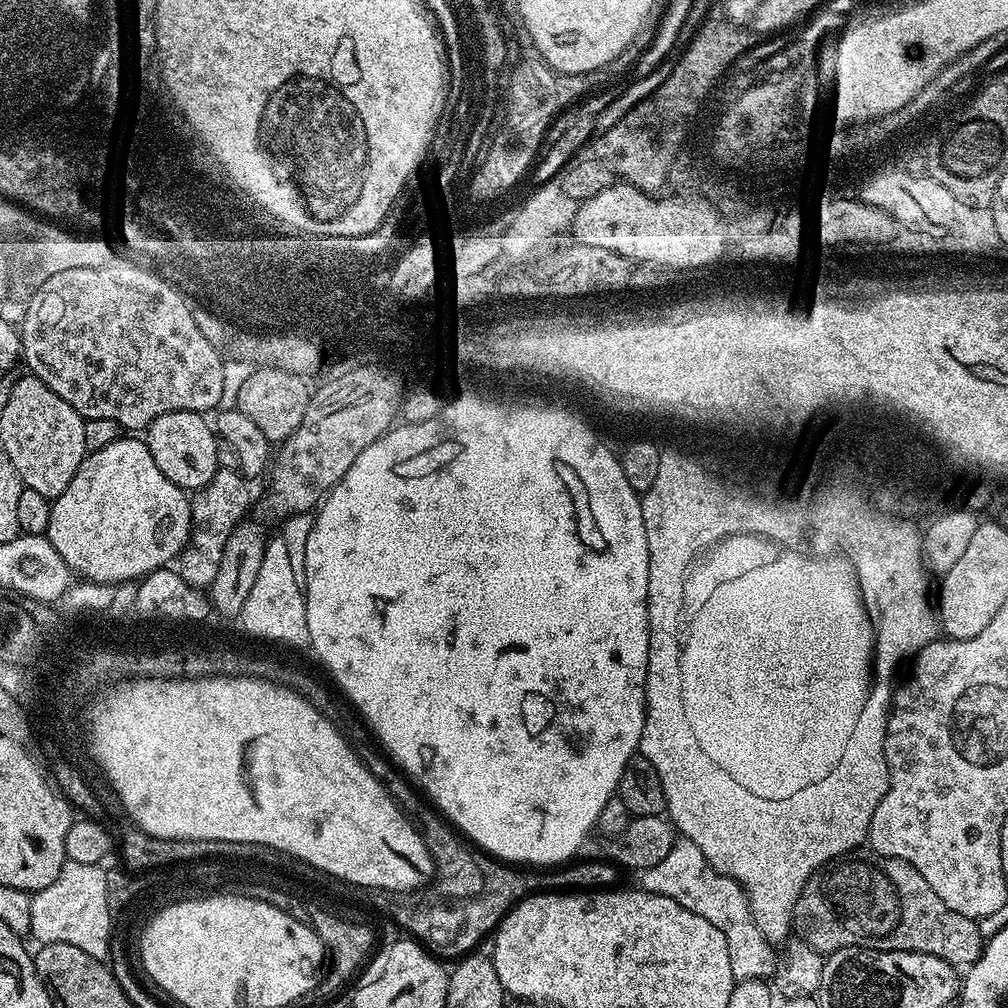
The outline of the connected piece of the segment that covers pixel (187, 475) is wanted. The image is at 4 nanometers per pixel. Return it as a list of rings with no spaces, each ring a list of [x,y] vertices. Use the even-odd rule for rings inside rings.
[[[171,412],[154,418],[154,422],[149,424],[146,429],[146,443],[150,450],[150,458],[154,458],[154,466],[158,466],[158,470],[162,470],[162,474],[166,474],[166,478],[170,478],[170,482],[174,482],[185,490],[205,488],[210,482],[210,478],[214,478],[216,469],[219,468],[216,450],[218,437],[213,425],[209,421],[207,424],[204,420],[207,419],[198,412]]]

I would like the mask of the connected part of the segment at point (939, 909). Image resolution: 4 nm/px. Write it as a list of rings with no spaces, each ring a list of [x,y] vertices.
[[[864,851],[821,868],[806,882],[792,915],[795,931],[805,945],[821,954],[840,948],[904,948],[935,954],[957,966],[971,966],[980,957],[982,936],[980,940],[977,921],[950,910],[910,862]]]

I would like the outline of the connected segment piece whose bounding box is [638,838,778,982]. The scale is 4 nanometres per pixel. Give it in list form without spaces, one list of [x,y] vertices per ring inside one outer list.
[[[677,839],[670,854],[666,854],[658,866],[643,869],[639,876],[638,884],[643,891],[674,898],[674,902],[678,902],[678,906],[686,906],[690,914],[698,914],[698,918],[706,918],[706,922],[722,930],[730,950],[730,970],[736,981],[767,981],[773,975],[778,961],[777,949],[766,942],[766,938],[762,938],[762,930],[754,926],[750,902],[743,886],[734,878],[714,870],[694,842]]]

